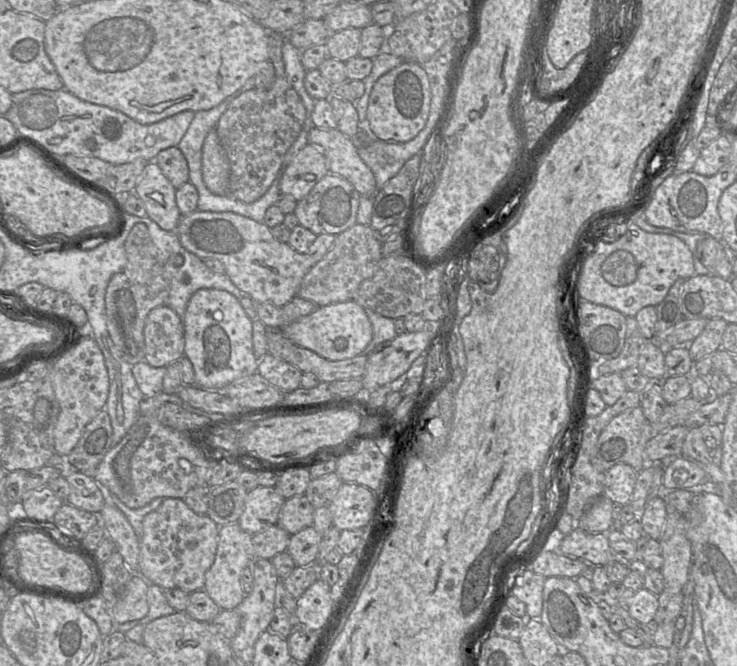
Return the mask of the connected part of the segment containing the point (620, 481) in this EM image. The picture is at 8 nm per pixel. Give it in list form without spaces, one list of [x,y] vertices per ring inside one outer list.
[[[616,464],[604,474],[603,496],[614,503],[629,504],[638,473],[628,464]]]

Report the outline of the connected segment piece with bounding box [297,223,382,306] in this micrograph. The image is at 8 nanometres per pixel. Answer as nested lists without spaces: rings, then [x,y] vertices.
[[[354,224],[335,236],[334,244],[302,279],[297,296],[324,306],[353,299],[355,292],[365,279],[371,277],[382,258],[382,243],[370,225]]]

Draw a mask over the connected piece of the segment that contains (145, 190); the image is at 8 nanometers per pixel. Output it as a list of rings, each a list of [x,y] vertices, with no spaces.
[[[154,161],[148,163],[134,192],[143,201],[147,217],[163,230],[176,231],[182,217],[175,199],[176,188]]]

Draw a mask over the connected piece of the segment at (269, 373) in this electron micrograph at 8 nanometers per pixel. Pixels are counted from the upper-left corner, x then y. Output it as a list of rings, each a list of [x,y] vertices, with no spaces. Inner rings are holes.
[[[270,353],[265,354],[259,360],[257,372],[285,393],[294,391],[301,386],[302,371]]]

